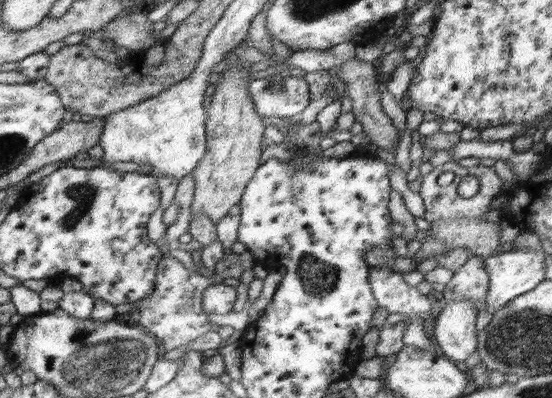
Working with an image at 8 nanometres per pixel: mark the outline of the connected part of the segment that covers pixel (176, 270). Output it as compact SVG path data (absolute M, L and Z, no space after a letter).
M162 257L156 269L154 290L148 296L131 302L132 311L137 314L138 326L146 329L159 344L163 344L166 352L190 344L212 331L212 324L208 320L209 314L203 309L202 295L209 286L220 284L223 279L221 274L204 276L198 270L186 269L178 259Z

